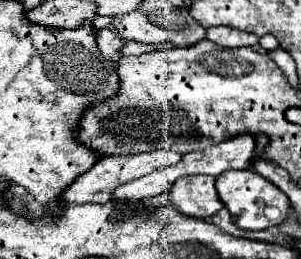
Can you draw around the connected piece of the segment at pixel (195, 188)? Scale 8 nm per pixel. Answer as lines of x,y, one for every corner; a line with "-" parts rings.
189,175
181,177
169,195
157,195
147,201
149,207
173,205
177,211
193,217
215,215
223,205
215,191
215,177
211,175

